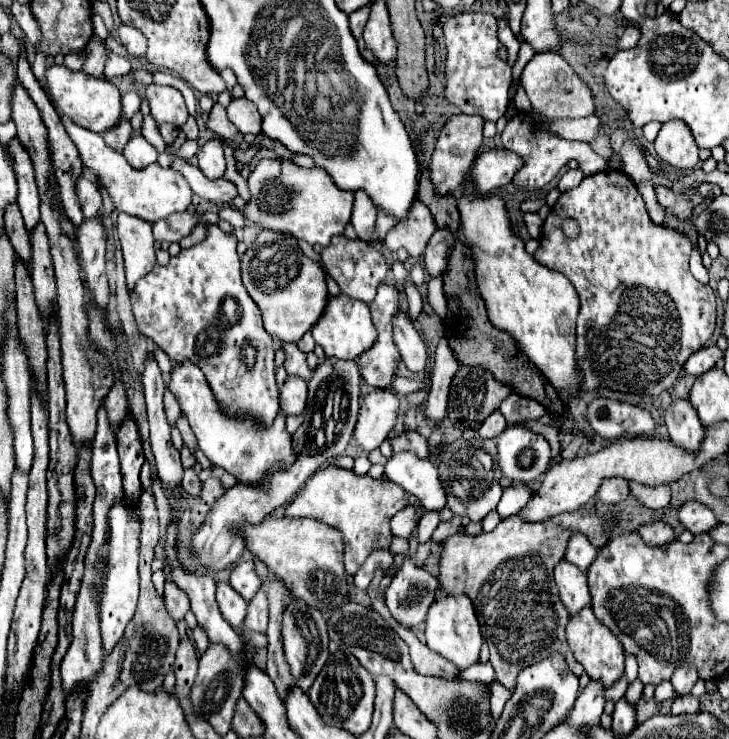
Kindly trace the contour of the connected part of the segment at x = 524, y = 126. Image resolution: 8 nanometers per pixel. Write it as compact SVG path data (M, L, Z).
M519 114L511 122L507 122L501 138L503 138L503 148L505 150L517 152L525 160L525 166L513 178L513 184L517 184L519 188L525 188L525 190L543 188L569 160L577 160L579 168L585 176L593 176L593 174L603 172L607 168L607 160L603 160L599 154L595 154L587 142L569 142L569 140L557 138L557 136L541 130L539 126L535 126L527 118L527 114Z

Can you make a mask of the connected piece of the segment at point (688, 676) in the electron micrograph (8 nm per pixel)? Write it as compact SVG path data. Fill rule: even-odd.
M677 668L671 676L671 684L677 694L691 694L691 688L695 682L697 682L695 668Z

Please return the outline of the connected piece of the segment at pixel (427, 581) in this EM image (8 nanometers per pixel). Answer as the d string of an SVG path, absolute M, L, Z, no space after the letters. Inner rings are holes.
M405 560L397 576L393 578L385 602L391 614L407 628L425 622L429 606L437 598L437 580L423 568Z

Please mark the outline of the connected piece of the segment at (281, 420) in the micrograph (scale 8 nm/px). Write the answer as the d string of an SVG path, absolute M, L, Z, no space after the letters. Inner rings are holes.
M191 362L177 364L167 386L171 392L179 398L181 412L189 418L191 430L197 436L199 448L205 452L205 456L225 472L231 472L239 484L261 484L263 474L269 474L269 470L281 470L289 468L297 460L297 452L293 450L291 434L285 428L285 414L279 412L271 426L261 426L259 420L255 420L251 414L235 416L227 414L215 400L215 394L201 372L199 366Z

